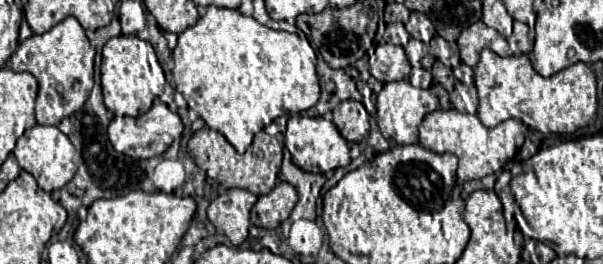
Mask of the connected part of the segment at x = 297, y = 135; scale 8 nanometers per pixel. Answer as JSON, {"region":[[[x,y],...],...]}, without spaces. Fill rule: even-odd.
{"region":[[[291,116],[285,132],[285,146],[293,156],[293,164],[303,168],[305,172],[327,172],[339,166],[349,166],[349,142],[339,134],[337,126],[325,118],[309,118],[309,116]]]}

